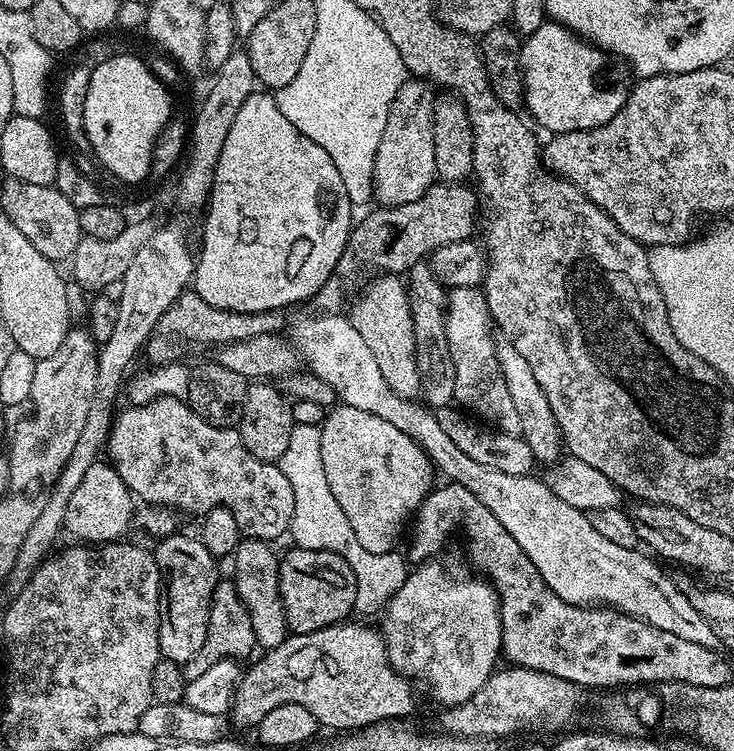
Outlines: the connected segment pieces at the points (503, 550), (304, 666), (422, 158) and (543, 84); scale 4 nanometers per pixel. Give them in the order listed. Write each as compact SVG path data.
M451 482L444 485L445 488L433 487L415 517L412 556L416 562L428 562L439 557L436 555L443 550L448 535L455 530L456 523L460 523L468 539L468 556L473 566L500 594L500 615L504 626L502 652L512 659L513 665L552 670L561 662L588 655L615 655L633 662L645 655L649 649L647 635L657 632L653 625L617 608L567 604L546 584L522 546L479 498L466 486Z
M341 622L331 624L322 630L297 632L285 636L278 646L267 649L264 657L245 671L236 688L236 699L230 709L230 720L240 728L255 729L274 710L283 704L306 706L316 719L317 725L328 728L359 730L370 724L392 722L397 718L408 718L412 712L412 688L407 676L401 676L388 660L388 645L383 635L364 624Z
M417 77L405 79L399 88L396 104L397 114L399 108L400 112L397 118L396 115L389 117L375 156L374 196L388 206L408 208L423 199L431 191L431 184L439 173L432 124L436 88L430 80Z
M548 22L527 37L519 55L520 66L524 73L524 91L526 93L526 108L532 111L531 119L549 128L552 134L567 134L589 128L599 128L600 125L616 115L628 98L629 89L620 85L616 72L608 68L604 61L605 53L597 50L591 43L585 42L575 32L555 23Z

